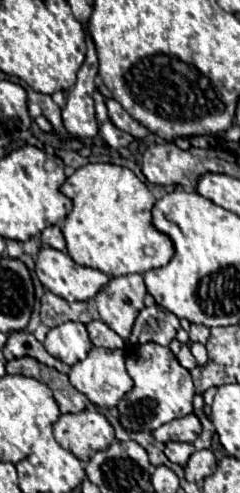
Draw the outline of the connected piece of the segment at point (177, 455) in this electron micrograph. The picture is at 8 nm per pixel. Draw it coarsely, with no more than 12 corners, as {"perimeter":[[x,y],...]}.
{"perimeter":[[171,441],[165,455],[171,463],[185,465],[195,451],[191,443]]}

